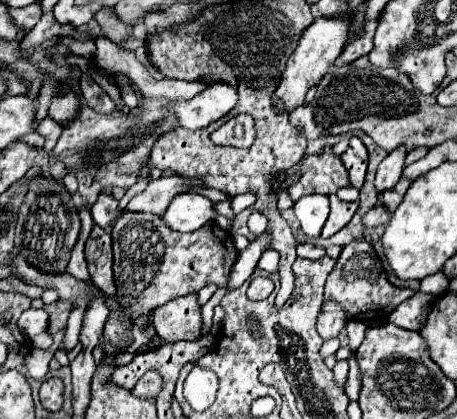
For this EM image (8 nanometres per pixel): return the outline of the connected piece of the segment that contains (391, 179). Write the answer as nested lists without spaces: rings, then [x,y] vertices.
[[[398,145],[398,147],[396,147],[394,151],[390,151],[388,157],[380,163],[380,167],[378,167],[378,171],[376,171],[376,181],[374,181],[378,193],[384,191],[384,189],[388,189],[388,187],[394,187],[394,185],[398,183],[402,171],[404,171],[406,155],[408,155],[406,145]]]

